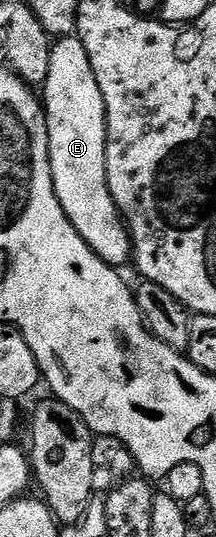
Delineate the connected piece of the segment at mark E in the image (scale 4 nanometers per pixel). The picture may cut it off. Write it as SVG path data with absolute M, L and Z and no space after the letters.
M59 37L54 40L49 61L47 82L42 84L41 99L47 113L49 129L49 153L53 169L55 192L69 217L69 221L81 233L81 237L107 263L116 269L130 264L133 259L131 233L127 229L123 216L119 214L117 205L109 191L107 180L107 106L101 97L101 89L97 85L97 77L93 77L93 65L89 65L89 53L85 53L85 45L77 37Z

